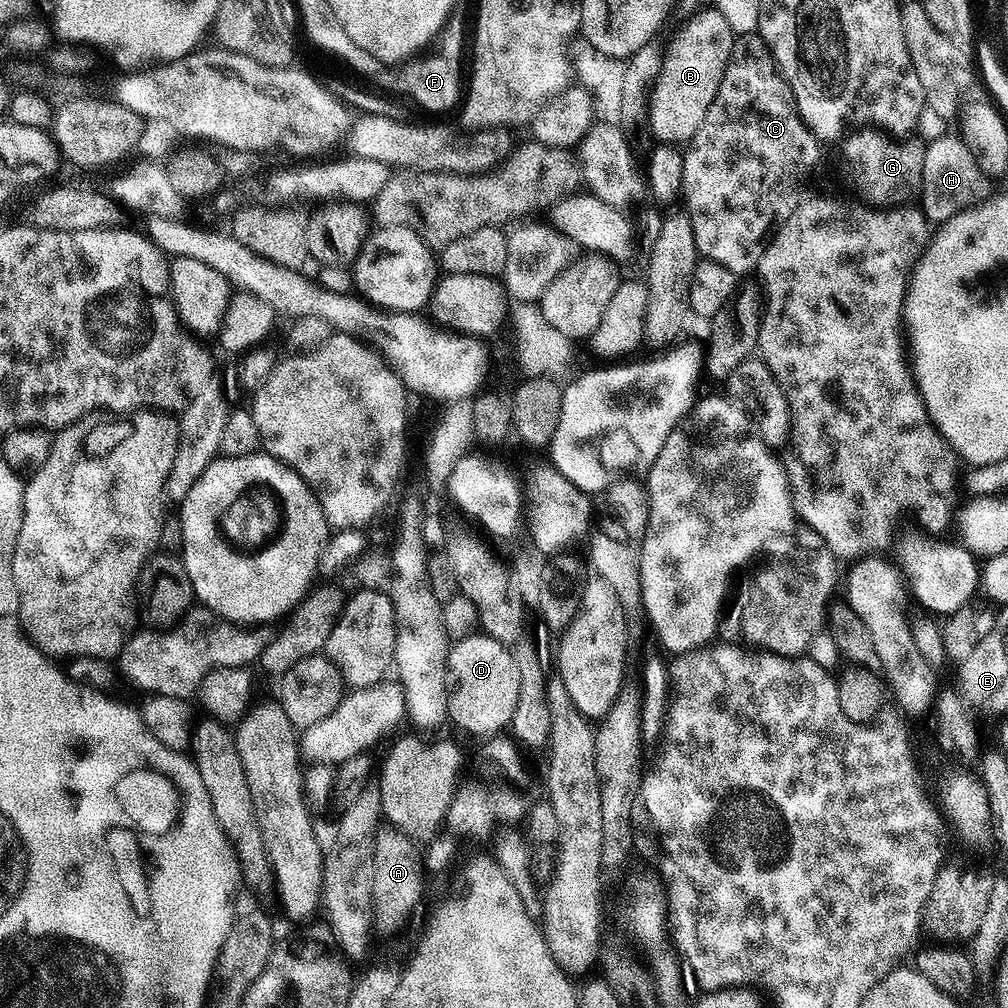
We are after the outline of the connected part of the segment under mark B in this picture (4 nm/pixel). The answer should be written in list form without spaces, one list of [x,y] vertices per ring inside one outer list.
[[[708,6],[695,14],[672,36],[668,44],[668,53],[663,53],[662,67],[650,88],[646,107],[646,124],[652,127],[657,141],[673,146],[687,145],[693,134],[702,126],[718,86],[722,86],[722,74],[730,62],[734,34],[726,18],[718,14],[715,6]]]

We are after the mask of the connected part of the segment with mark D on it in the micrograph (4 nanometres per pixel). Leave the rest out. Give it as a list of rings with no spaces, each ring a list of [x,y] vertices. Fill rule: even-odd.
[[[483,634],[455,641],[448,650],[448,720],[472,736],[492,738],[509,727],[518,706],[520,675],[513,649]]]

